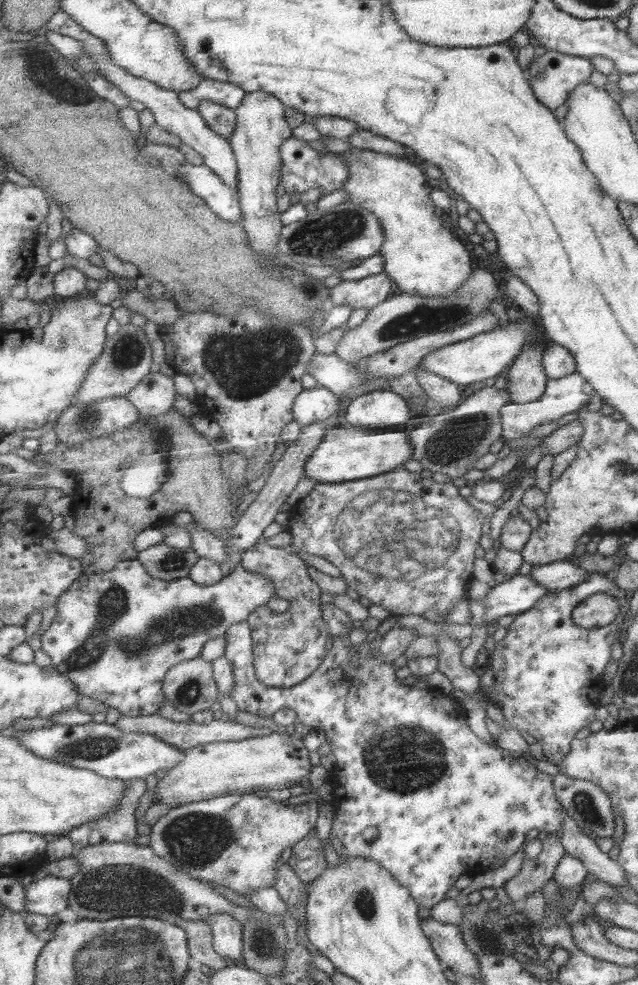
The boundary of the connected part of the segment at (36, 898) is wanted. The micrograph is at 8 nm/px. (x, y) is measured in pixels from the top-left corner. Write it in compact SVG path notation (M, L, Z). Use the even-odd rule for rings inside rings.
M53 875L38 876L25 890L24 913L55 916L68 908L71 881Z

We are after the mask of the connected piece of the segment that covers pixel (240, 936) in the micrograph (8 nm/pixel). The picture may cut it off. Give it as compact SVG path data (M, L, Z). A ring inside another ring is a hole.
M226 912L212 914L206 920L214 932L215 951L227 961L244 961L244 924Z

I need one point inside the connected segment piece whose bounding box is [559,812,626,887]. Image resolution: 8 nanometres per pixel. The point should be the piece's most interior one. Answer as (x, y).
(580, 846)

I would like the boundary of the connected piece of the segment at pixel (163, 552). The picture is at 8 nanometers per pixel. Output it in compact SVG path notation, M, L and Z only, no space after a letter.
M161 543L141 551L138 559L155 578L172 581L190 576L200 557L193 548L175 549L167 543Z

